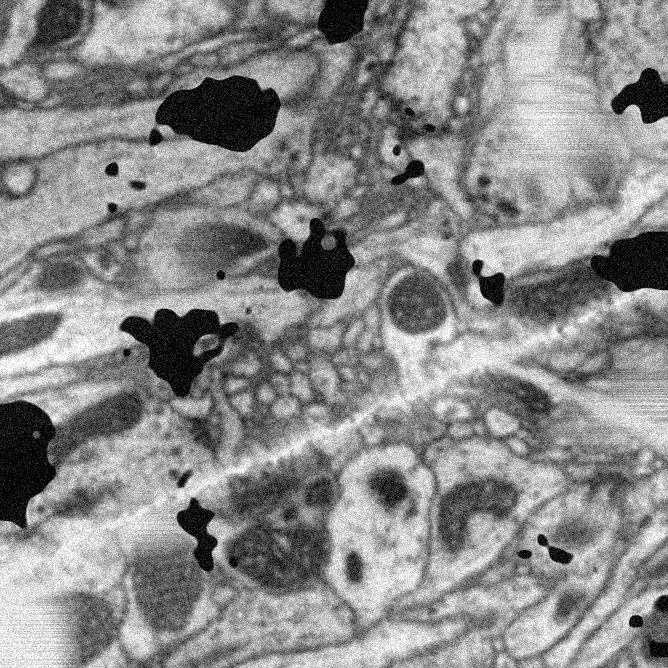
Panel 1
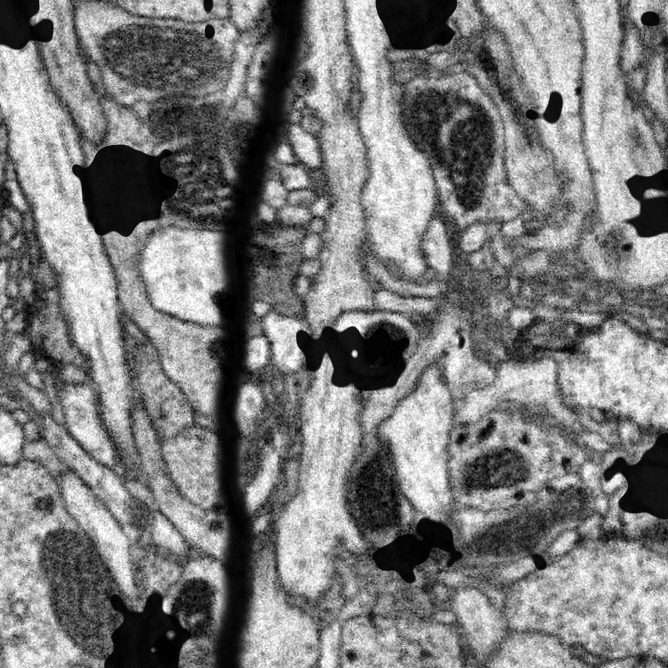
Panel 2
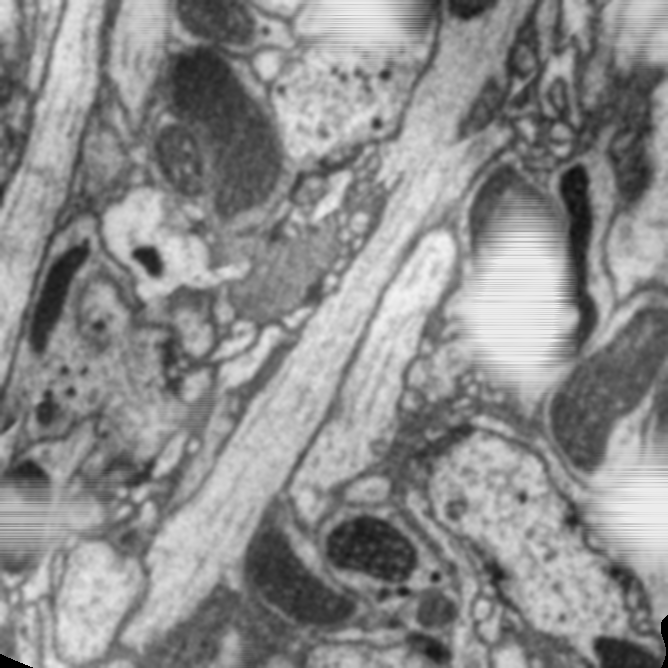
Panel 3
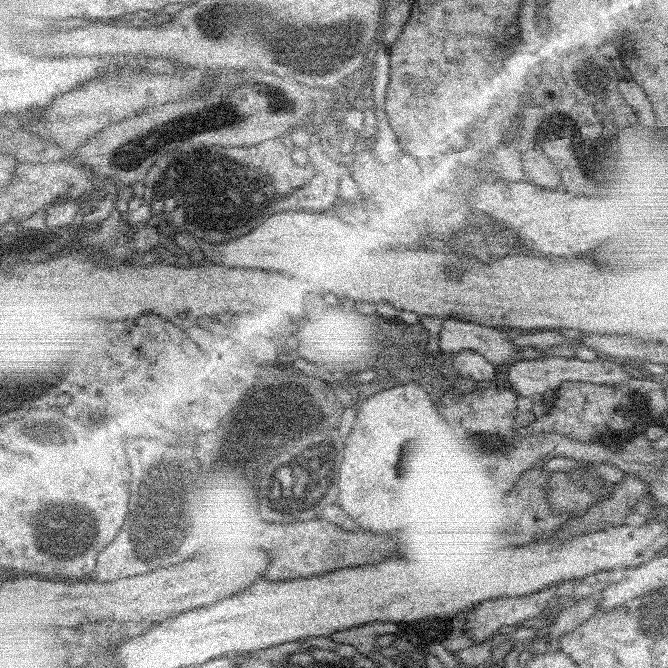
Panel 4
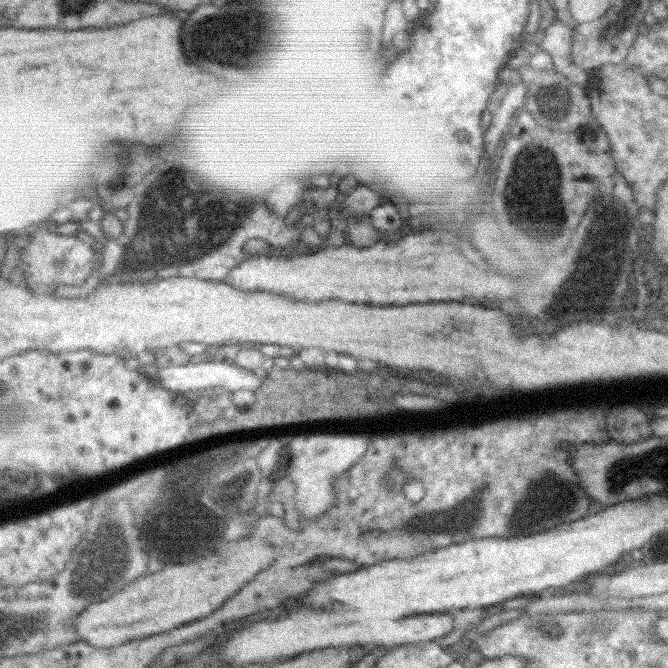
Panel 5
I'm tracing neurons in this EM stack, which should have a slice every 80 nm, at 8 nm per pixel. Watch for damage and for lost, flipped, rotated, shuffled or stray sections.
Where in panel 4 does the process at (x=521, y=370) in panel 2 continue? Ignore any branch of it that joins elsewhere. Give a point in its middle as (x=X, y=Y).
(x=539, y=169)

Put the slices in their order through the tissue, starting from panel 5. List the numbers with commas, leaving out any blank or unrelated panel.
5, 3, 4, 2, 1

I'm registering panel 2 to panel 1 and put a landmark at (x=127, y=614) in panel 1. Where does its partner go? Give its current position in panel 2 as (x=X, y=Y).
(x=136, y=15)

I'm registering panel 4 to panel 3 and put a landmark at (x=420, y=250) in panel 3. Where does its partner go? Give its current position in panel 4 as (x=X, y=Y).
(x=294, y=266)

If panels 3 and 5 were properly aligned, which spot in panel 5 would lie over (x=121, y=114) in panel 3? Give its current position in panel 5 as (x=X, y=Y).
(x=244, y=580)

